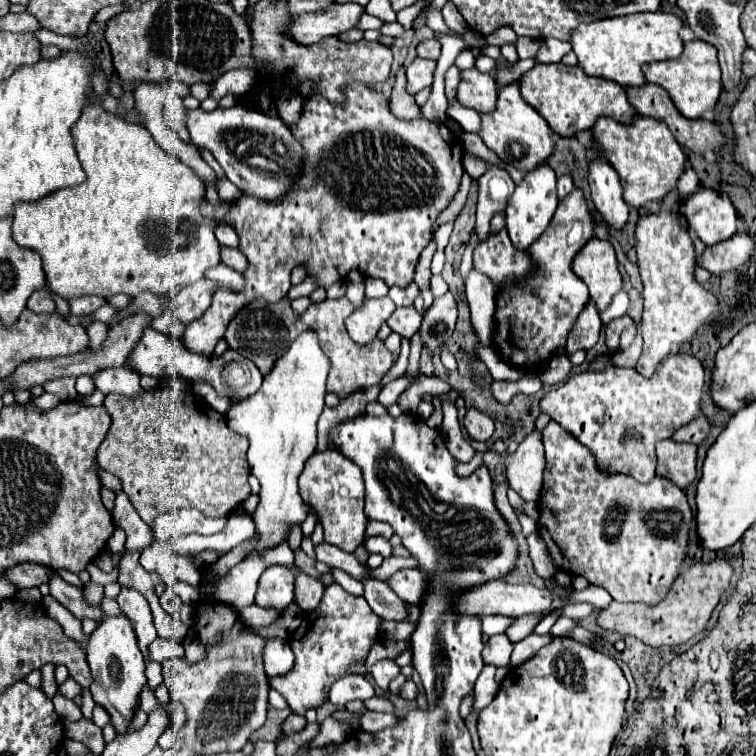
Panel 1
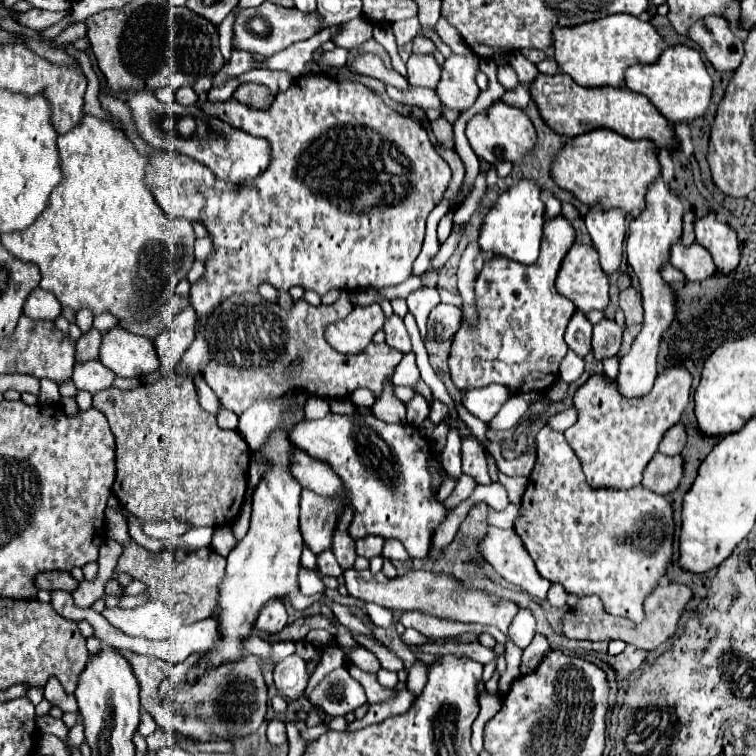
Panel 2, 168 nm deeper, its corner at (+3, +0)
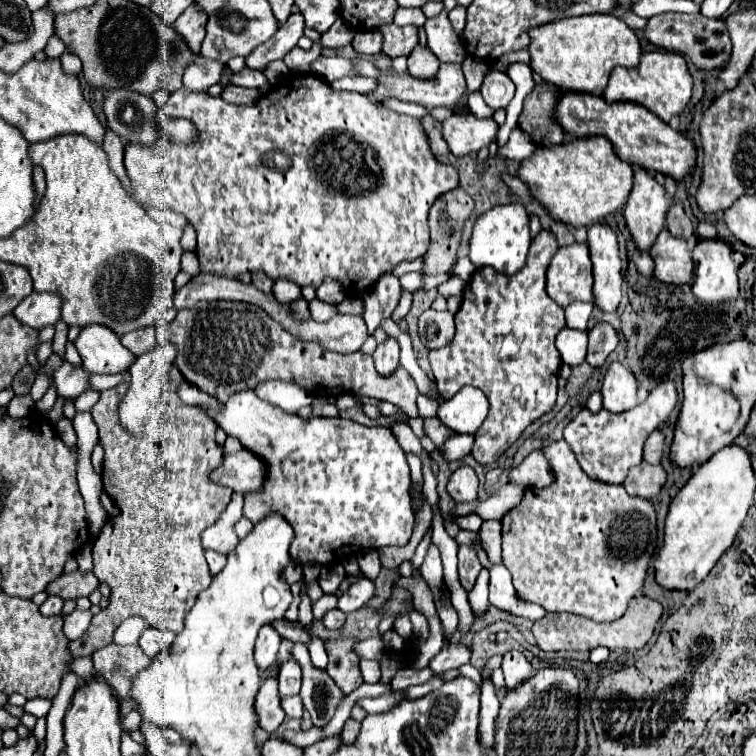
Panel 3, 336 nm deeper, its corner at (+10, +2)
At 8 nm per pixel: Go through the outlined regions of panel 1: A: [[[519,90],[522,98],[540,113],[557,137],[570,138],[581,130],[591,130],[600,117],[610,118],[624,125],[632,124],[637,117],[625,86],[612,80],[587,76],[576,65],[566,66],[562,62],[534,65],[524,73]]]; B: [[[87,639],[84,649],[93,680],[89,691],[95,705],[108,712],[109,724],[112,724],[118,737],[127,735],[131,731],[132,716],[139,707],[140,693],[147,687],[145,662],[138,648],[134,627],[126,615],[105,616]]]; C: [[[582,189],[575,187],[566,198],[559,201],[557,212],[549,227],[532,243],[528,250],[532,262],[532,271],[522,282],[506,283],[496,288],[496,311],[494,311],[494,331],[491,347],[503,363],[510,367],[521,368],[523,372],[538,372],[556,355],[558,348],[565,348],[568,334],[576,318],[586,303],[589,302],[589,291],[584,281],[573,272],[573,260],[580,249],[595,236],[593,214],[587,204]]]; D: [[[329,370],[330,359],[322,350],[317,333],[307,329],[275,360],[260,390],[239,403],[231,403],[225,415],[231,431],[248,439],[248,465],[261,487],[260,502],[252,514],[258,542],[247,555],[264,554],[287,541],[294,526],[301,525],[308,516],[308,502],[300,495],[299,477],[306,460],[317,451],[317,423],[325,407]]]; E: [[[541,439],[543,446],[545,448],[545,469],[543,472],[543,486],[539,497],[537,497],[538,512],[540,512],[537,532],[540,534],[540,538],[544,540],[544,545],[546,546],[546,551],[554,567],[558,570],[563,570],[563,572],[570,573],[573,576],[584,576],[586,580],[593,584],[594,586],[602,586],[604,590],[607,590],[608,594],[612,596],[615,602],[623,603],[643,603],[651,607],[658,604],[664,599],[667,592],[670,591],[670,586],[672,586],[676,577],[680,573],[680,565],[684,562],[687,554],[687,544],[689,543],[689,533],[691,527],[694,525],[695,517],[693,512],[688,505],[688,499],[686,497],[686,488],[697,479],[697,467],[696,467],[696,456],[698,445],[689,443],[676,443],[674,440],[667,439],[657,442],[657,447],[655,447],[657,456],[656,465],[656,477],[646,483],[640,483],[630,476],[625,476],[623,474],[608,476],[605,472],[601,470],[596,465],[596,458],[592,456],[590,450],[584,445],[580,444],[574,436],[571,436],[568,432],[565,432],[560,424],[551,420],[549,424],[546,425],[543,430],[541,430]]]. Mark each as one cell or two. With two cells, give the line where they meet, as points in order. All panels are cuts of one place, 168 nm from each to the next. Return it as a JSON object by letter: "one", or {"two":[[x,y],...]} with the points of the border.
{"A":"one","B":"one","C":"one","D":"one","E":{"two":[[656,475],[669,479],[684,490]]}}

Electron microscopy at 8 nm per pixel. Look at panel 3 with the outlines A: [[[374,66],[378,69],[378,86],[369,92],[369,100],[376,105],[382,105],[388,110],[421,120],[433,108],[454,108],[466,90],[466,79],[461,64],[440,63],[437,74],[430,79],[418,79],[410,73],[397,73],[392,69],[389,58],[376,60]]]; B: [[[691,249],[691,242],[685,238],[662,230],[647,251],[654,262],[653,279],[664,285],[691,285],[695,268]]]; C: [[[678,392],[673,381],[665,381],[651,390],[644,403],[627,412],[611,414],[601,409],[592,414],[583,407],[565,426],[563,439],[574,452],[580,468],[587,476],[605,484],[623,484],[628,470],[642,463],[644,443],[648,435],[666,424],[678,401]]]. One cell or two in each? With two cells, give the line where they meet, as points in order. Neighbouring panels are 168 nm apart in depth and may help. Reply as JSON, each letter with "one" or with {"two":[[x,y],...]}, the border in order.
{"A":{"two":[[382,104],[389,97],[396,97],[400,100],[418,103],[428,111]]},"B":"one","C":"one"}

